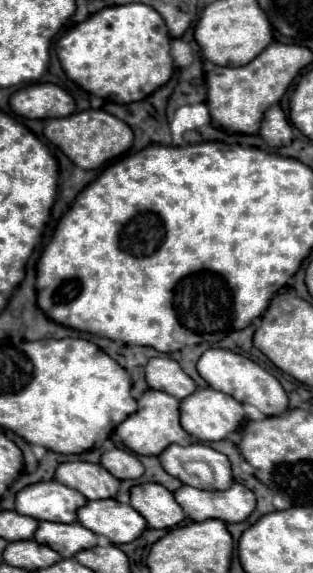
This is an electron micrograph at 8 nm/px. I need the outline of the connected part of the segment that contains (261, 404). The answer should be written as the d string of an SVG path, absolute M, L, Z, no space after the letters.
M208 349L198 361L198 373L212 389L232 395L240 403L250 403L268 417L288 411L288 395L282 389L280 381L244 355L232 353L228 349Z

